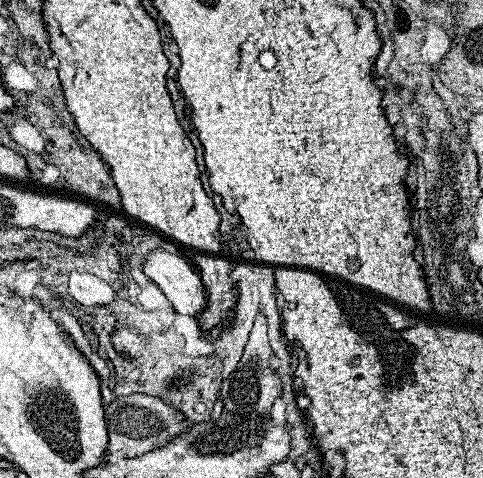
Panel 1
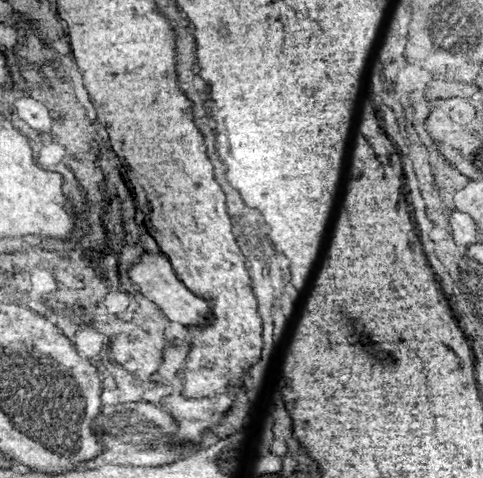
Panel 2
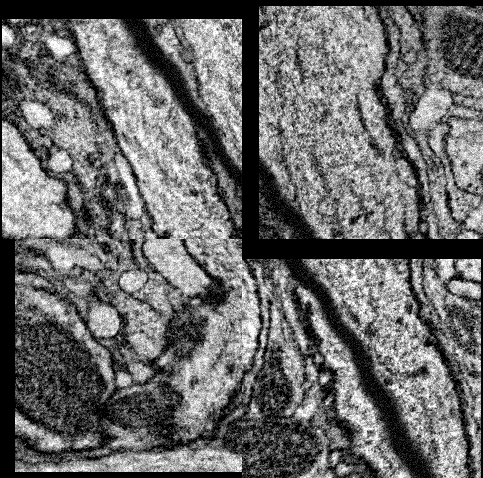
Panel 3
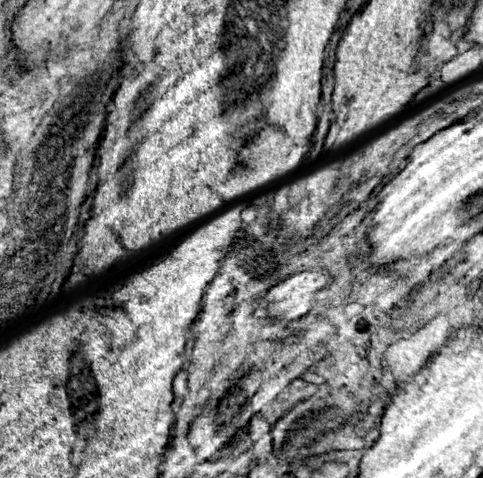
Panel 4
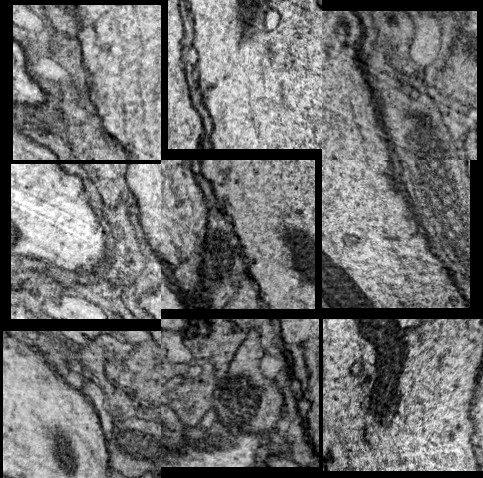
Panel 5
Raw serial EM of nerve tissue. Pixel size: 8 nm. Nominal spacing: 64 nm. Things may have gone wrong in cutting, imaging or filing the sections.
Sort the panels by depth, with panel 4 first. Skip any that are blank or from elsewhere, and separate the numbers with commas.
4, 5, 1, 2, 3

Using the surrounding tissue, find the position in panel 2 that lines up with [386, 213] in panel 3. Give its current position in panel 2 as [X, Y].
[368, 185]

